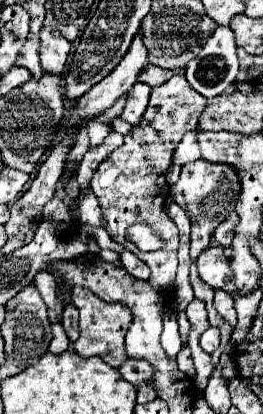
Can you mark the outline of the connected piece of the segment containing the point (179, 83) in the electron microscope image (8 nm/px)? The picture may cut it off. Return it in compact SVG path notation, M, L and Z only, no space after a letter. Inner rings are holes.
M173 75L163 85L151 91L149 107L133 133L125 137L125 145L115 149L95 171L91 179L91 189L99 199L103 211L103 227L111 237L119 237L119 243L135 253L143 263L149 265L151 277L147 283L155 291L165 293L175 285L177 273L177 245L179 233L175 223L165 213L165 201L169 197L169 185L165 181L165 171L173 163L173 151L187 131L197 129L197 117L207 105L207 99L199 95L185 77ZM133 223L151 225L163 239L163 249L141 251L127 239L127 229Z

